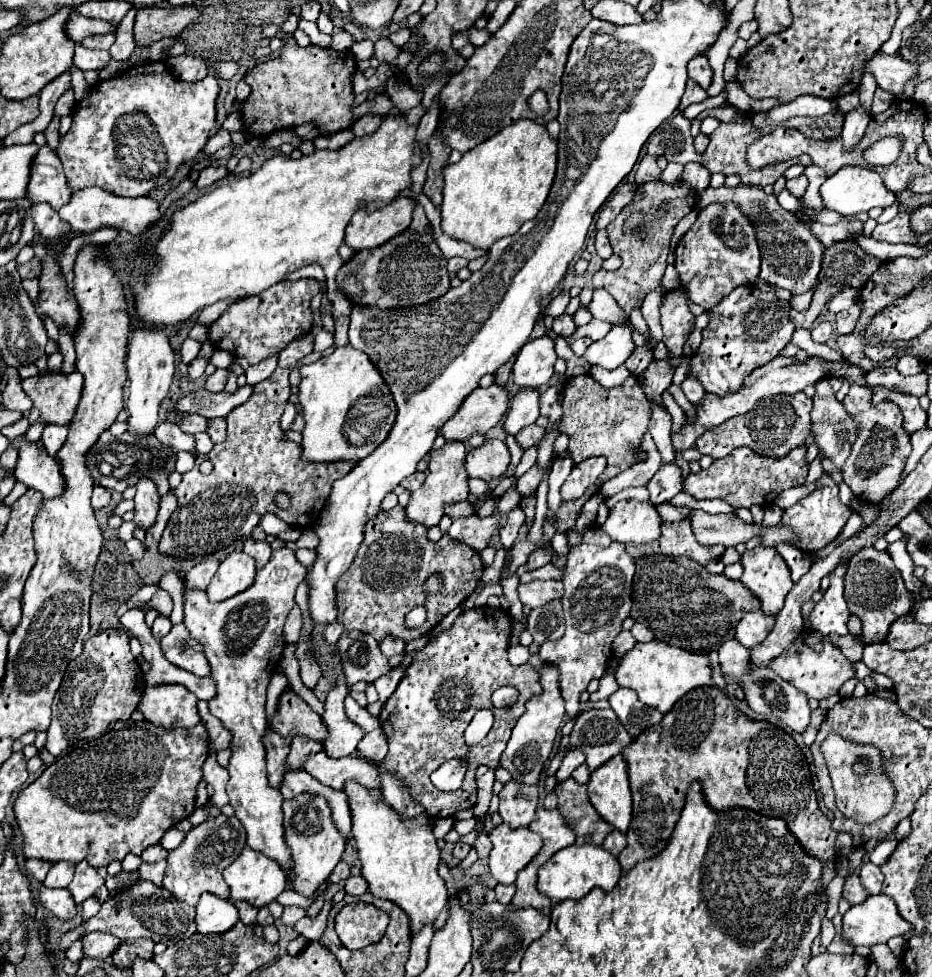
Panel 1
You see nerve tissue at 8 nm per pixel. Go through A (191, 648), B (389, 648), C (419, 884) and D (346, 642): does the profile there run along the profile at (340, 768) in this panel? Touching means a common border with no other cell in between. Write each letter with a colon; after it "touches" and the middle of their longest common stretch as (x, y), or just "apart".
A: apart
B: apart
C: touches (362, 786)
D: apart

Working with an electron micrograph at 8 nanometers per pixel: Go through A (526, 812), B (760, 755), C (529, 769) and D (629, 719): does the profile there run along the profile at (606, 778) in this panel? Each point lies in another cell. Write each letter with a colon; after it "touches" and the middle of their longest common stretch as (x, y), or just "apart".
A: apart
B: touches (629, 789)
C: apart
D: apart

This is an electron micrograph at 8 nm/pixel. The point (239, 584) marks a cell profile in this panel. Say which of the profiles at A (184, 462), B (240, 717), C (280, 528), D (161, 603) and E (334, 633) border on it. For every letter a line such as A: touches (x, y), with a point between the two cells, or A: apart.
A: apart
B: touches (233, 594)
C: apart
D: apart
E: apart

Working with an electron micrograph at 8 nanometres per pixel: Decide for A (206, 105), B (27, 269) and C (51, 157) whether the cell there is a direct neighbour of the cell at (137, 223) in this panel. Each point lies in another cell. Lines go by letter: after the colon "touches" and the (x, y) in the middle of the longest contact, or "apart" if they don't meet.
A: touches (109, 192)
B: apart
C: touches (67, 202)

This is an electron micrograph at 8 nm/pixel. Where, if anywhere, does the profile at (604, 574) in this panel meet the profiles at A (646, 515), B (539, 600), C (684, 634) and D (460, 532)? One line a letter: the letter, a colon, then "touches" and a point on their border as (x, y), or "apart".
A: touches (610, 537)
B: touches (563, 589)
C: touches (631, 587)
D: apart

